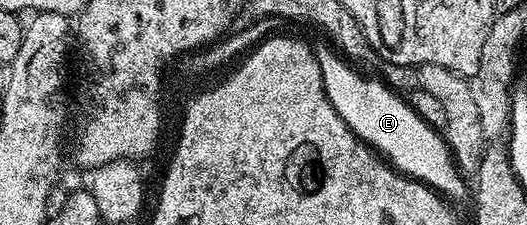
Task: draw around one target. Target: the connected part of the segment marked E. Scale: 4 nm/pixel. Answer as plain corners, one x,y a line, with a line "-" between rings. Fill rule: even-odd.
319,46
316,54
326,96
336,113
340,113
340,117
358,138
385,156
401,174
437,189
447,200
455,201
465,195
467,198
467,180
454,166
454,157
445,138
435,128
420,121
420,117
416,117
409,102
399,92
377,78
365,79
360,72
349,67
351,64
333,46
325,46

